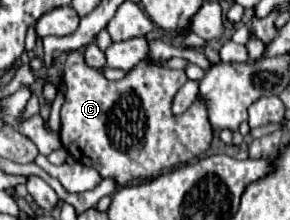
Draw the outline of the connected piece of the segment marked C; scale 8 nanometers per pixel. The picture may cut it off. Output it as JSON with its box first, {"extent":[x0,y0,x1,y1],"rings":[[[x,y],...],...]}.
{"extent":[60,50,214,188],"rings":[[[74,50],[66,58],[64,78],[68,90],[62,106],[62,130],[60,130],[62,146],[76,162],[98,170],[102,178],[112,178],[118,188],[128,186],[130,182],[140,178],[156,178],[168,168],[188,164],[190,160],[202,156],[212,146],[214,128],[208,120],[208,110],[200,96],[184,114],[176,116],[170,112],[174,94],[186,82],[184,70],[168,70],[140,62],[134,70],[130,70],[126,78],[112,82],[104,76],[100,68],[92,68],[84,62],[82,50]]]}

